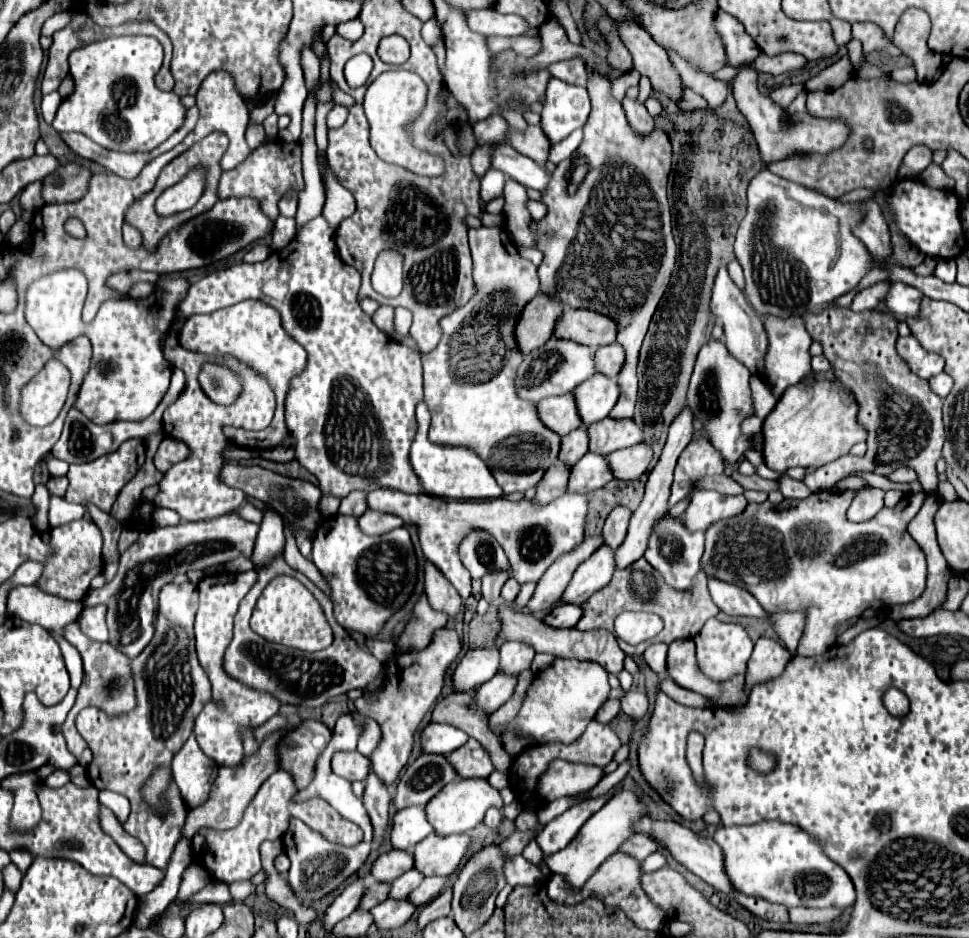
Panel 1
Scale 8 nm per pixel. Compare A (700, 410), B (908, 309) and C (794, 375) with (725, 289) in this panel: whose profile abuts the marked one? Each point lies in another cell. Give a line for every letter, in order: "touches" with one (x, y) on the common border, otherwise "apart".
A: touches (737, 359)
B: apart
C: touches (767, 346)

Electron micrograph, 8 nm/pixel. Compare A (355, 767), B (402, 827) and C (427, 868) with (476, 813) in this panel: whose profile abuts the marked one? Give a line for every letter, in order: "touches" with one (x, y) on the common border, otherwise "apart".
A: apart
B: touches (427, 820)
C: touches (449, 835)

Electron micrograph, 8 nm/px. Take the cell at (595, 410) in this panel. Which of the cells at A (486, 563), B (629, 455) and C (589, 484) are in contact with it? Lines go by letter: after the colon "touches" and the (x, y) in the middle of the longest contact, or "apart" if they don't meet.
A: apart
B: apart
C: apart

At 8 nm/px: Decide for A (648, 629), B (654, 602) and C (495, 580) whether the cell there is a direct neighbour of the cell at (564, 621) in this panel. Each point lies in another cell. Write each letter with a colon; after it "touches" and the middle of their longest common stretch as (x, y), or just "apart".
A: apart
B: touches (581, 615)
C: apart

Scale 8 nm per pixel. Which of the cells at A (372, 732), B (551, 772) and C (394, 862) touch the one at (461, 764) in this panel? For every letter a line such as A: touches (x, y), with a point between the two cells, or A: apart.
A: apart
B: apart
C: apart

